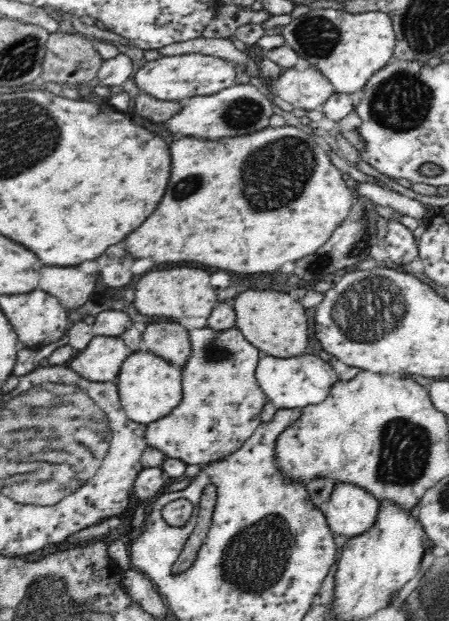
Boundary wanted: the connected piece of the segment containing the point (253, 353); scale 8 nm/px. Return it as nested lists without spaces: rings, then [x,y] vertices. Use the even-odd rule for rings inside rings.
[[[238,327],[216,331],[206,328],[189,330],[191,351],[182,368],[182,400],[171,413],[157,421],[149,422],[146,428],[146,446],[160,450],[167,459],[180,459],[188,464],[202,464],[218,461],[235,450],[254,434],[261,423],[260,412],[269,400],[256,380],[255,373],[262,352],[246,341]]]

